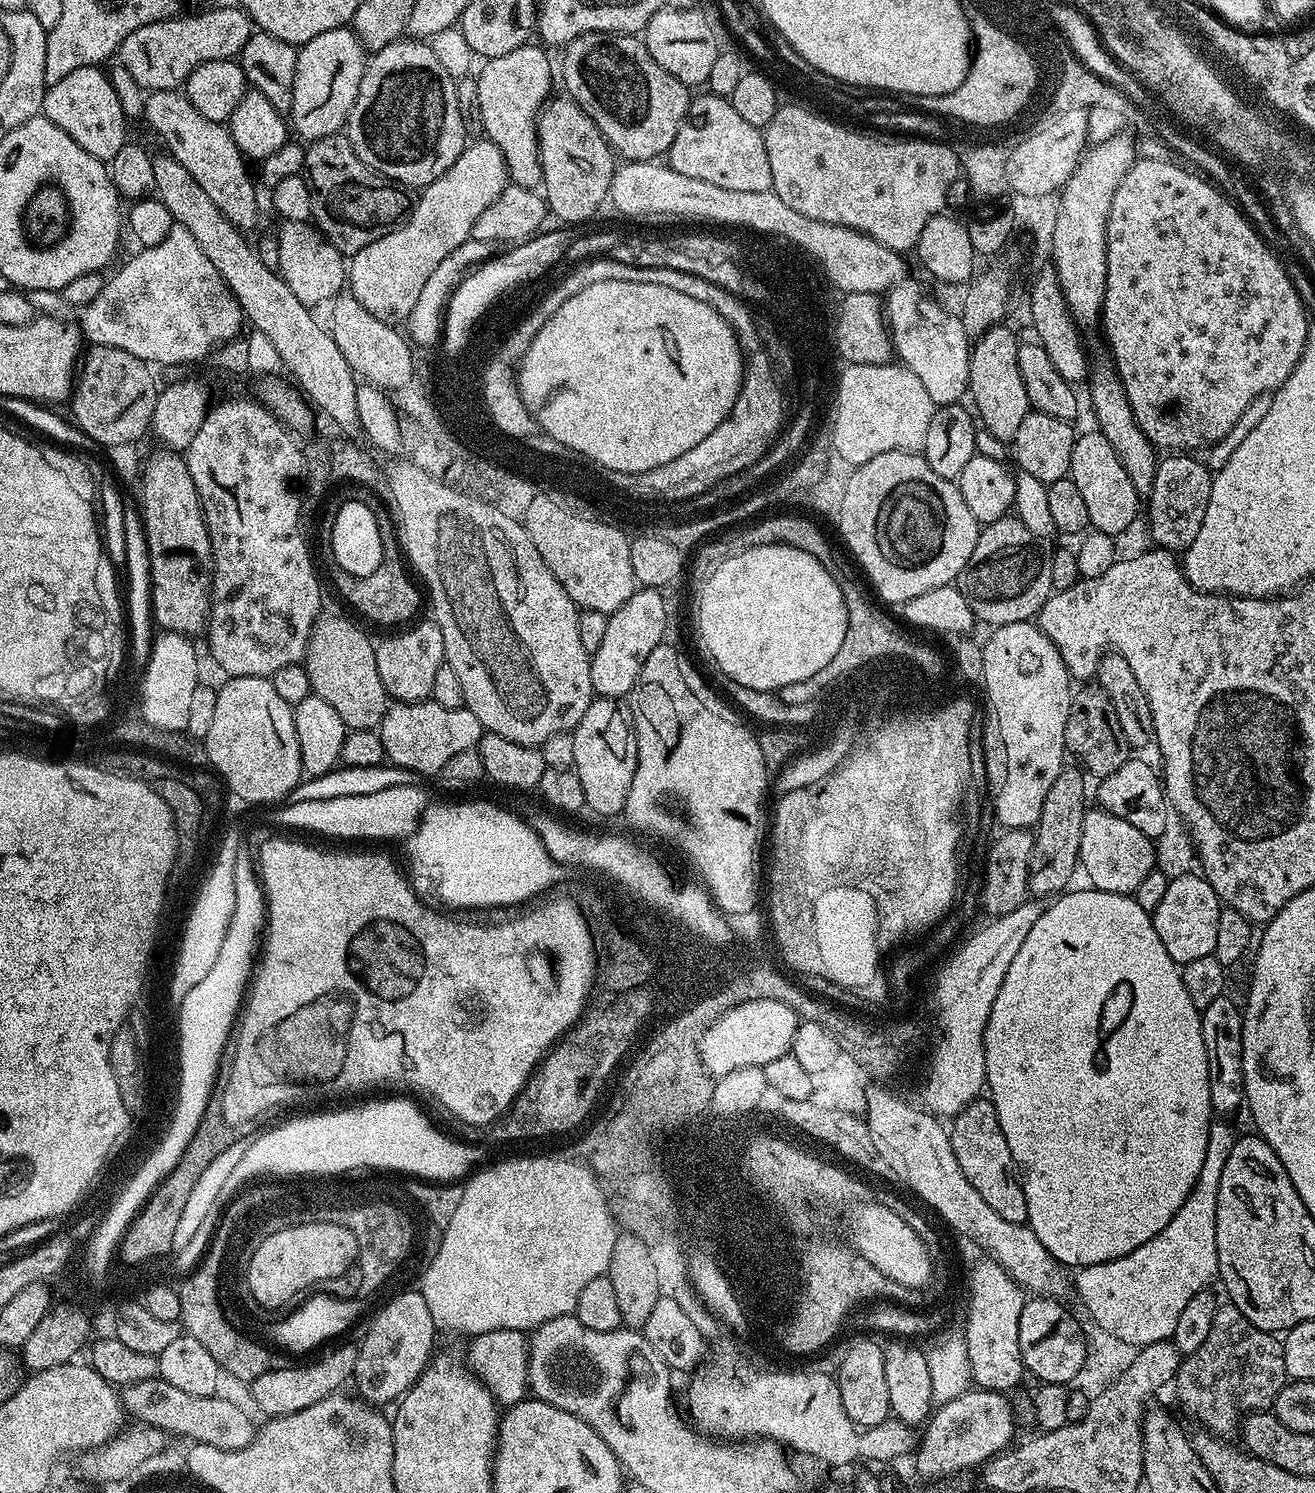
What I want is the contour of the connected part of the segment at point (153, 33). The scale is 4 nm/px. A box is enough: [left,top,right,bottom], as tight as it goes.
[118,8,254,92]

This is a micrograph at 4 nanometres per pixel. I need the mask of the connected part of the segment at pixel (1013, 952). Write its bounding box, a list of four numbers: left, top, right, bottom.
[918,898,1045,1118]

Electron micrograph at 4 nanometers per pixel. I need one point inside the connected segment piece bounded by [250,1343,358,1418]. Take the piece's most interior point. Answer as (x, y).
(289, 1390)

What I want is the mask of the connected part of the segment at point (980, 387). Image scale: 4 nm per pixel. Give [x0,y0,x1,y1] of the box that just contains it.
[967,327,1030,442]

